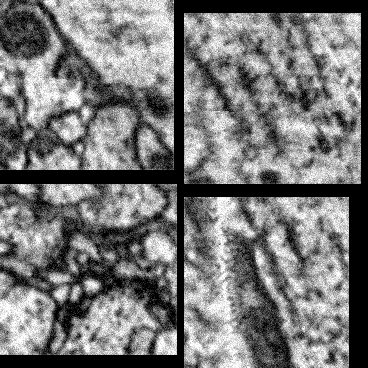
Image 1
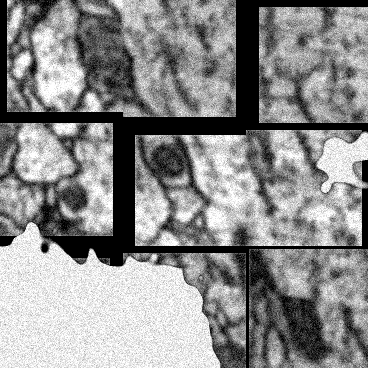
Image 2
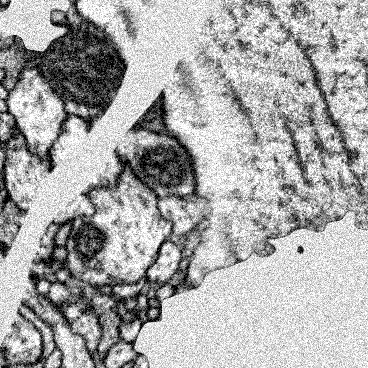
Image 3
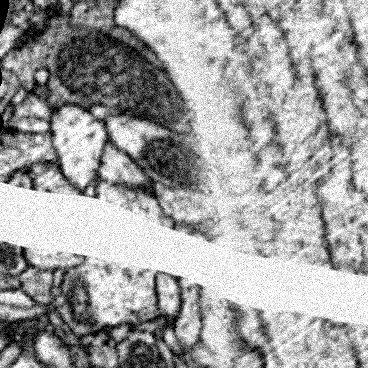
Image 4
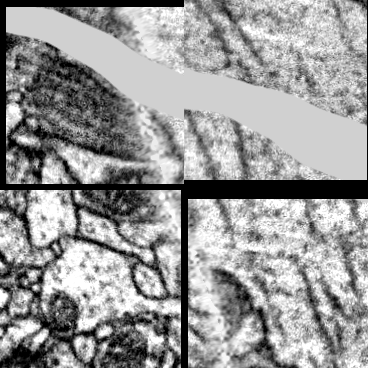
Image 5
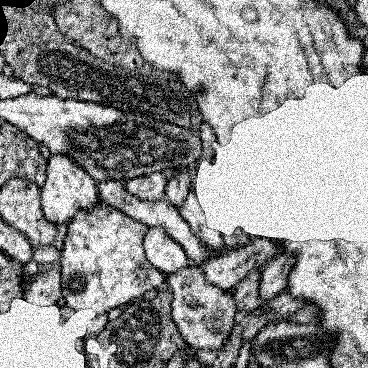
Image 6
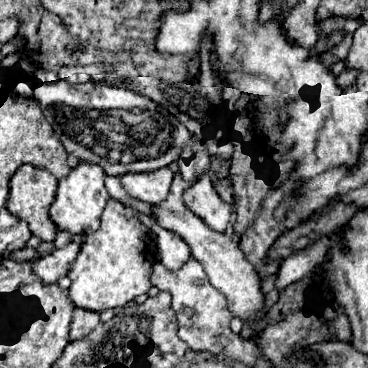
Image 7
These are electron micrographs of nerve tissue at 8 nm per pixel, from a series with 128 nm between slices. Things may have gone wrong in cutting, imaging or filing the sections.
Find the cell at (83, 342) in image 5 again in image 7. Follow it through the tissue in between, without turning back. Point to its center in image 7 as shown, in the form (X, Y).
(84, 321)

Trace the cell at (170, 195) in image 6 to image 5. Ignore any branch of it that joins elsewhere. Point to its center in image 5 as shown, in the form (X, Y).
(168, 252)

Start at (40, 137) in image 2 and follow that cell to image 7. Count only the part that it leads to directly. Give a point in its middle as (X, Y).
(31, 192)

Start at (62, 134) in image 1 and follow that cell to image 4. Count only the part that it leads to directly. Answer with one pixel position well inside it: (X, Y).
(115, 166)

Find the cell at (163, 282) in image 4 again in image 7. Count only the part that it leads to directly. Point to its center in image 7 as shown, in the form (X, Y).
(169, 249)

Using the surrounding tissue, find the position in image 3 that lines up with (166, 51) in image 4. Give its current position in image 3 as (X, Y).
(125, 36)

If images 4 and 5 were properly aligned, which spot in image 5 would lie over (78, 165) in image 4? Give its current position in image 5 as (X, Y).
(44, 207)

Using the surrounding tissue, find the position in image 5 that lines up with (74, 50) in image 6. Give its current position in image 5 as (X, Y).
(76, 82)

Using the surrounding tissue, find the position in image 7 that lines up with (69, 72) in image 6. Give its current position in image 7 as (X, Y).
(67, 64)

